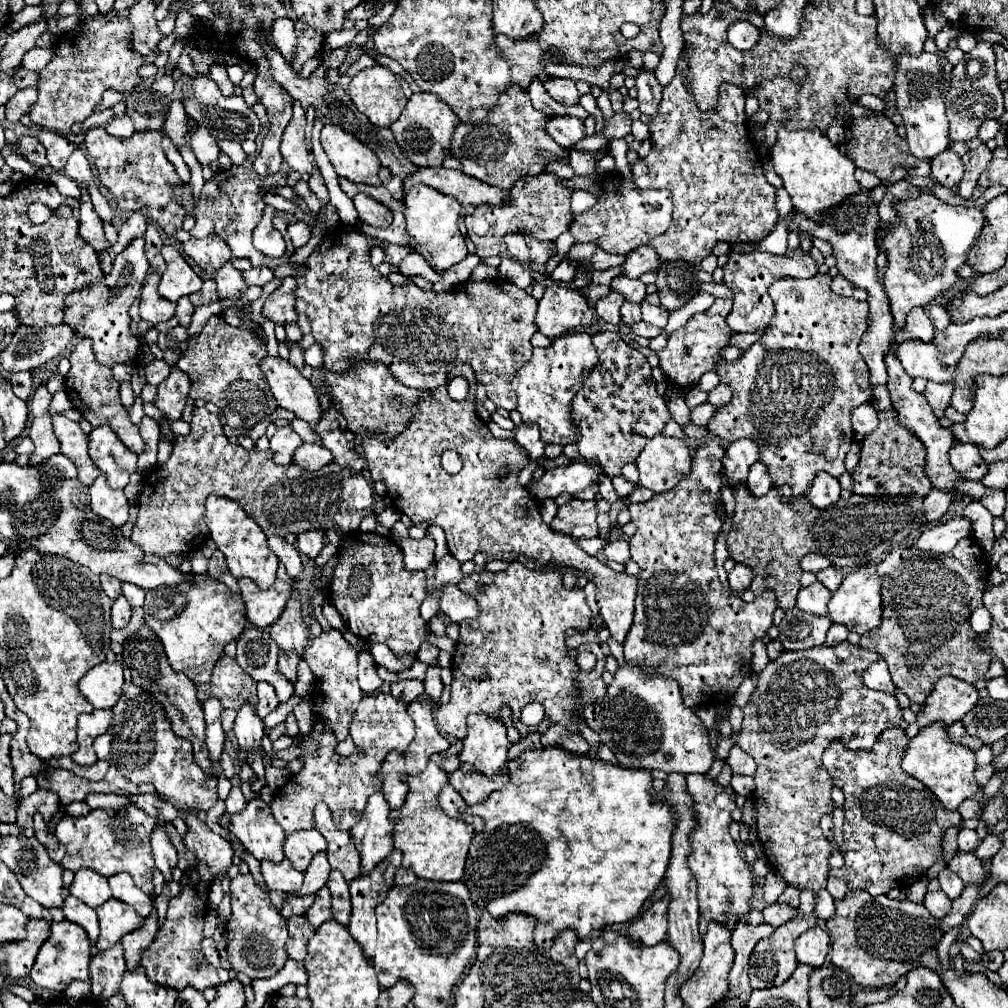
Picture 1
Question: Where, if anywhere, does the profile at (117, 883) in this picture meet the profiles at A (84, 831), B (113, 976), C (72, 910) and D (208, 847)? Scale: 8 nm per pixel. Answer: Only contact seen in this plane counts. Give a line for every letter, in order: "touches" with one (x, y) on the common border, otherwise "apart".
A: touches (132, 879)
B: apart
C: apart
D: apart

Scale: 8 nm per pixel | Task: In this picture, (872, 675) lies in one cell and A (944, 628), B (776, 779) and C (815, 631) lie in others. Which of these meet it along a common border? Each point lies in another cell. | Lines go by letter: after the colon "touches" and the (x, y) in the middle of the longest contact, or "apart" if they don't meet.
A: touches (890, 675)
B: touches (874, 688)
C: apart

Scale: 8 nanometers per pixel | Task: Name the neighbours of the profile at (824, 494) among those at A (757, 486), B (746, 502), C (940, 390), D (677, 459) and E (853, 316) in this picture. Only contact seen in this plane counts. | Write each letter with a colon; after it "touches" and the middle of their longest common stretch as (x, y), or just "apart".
A: apart
B: touches (818, 506)
C: apart
D: apart
E: touches (816, 474)

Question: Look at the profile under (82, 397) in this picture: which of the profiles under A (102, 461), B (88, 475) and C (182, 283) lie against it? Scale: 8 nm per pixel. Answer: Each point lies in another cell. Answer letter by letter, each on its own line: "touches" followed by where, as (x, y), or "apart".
A: touches (117, 436)
B: touches (68, 398)
C: apart

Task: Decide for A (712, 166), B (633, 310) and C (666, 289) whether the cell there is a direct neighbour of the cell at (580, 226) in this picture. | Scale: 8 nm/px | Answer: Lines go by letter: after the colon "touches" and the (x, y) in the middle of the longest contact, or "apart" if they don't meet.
A: touches (672, 205)
B: apart
C: apart

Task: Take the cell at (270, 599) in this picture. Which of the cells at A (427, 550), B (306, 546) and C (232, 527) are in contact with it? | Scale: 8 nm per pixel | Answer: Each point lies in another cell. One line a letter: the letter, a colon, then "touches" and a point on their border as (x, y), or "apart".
A: apart
B: apart
C: touches (257, 584)

